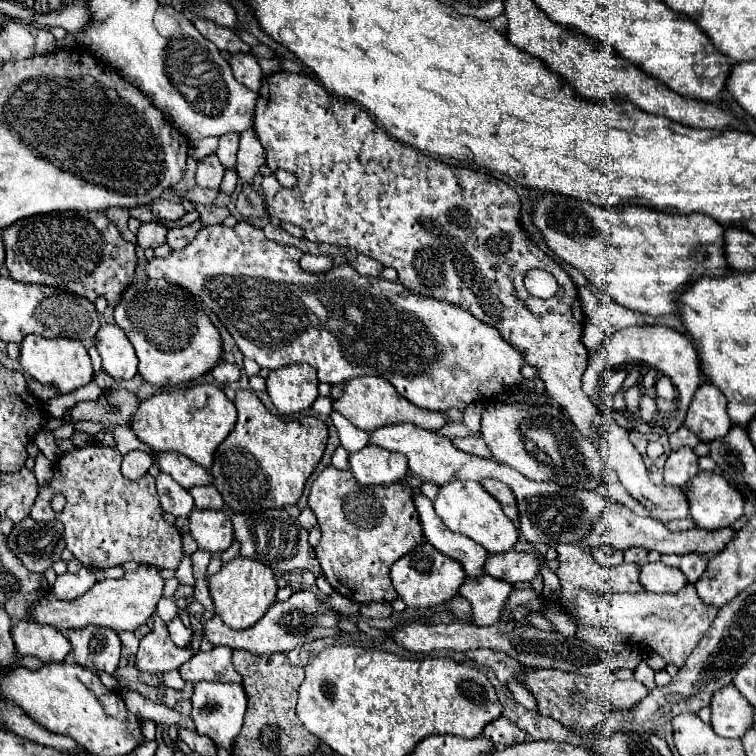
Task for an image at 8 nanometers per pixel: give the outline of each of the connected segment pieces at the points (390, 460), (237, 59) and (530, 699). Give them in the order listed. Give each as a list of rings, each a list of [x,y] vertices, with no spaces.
[[[368,444],[360,452],[350,454],[350,466],[356,480],[364,486],[388,486],[404,480],[408,474],[408,462],[402,454],[390,452],[376,444]]]
[[[234,54],[230,58],[230,66],[234,72],[234,78],[244,84],[246,88],[258,92],[260,90],[260,82],[262,82],[262,70],[256,62],[256,58],[246,56],[246,54]]]
[[[514,680],[509,682],[507,686],[516,702],[528,710],[536,709],[536,700],[525,685]]]

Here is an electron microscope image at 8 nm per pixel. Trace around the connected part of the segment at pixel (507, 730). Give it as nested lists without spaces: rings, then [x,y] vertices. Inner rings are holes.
[[[500,716],[498,720],[490,722],[484,732],[482,732],[494,746],[498,748],[506,748],[506,746],[514,746],[514,744],[522,744],[526,742],[526,732],[520,730],[514,722],[510,722],[508,718]]]

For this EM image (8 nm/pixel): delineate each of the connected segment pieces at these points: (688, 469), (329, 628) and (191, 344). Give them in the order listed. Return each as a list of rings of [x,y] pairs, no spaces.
[[[680,448],[672,452],[664,466],[664,482],[684,488],[688,480],[692,480],[700,472],[698,456],[692,448]]]
[[[302,590],[292,594],[286,602],[274,602],[268,612],[248,630],[232,630],[228,628],[220,616],[214,616],[204,624],[204,636],[214,644],[224,644],[230,648],[242,648],[252,654],[272,654],[272,652],[290,652],[296,646],[302,646],[306,642],[318,640],[318,638],[328,638],[340,634],[338,622],[350,616],[358,614],[358,604],[336,594],[332,594],[326,600],[320,600],[314,592]]]
[[[146,280],[146,282],[132,282],[124,292],[120,304],[114,308],[116,324],[126,332],[128,340],[132,342],[136,356],[140,358],[138,372],[142,378],[154,386],[178,386],[190,380],[200,378],[208,370],[212,370],[222,360],[222,338],[216,326],[210,322],[206,312],[198,306],[202,304],[196,300],[188,290],[170,284],[166,280]]]

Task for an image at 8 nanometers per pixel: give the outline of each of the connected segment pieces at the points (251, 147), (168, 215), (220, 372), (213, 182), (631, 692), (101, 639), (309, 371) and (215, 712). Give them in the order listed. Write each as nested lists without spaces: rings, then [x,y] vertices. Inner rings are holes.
[[[254,128],[244,130],[240,134],[240,148],[238,148],[238,162],[236,162],[238,176],[250,182],[258,172],[258,166],[262,166],[264,162],[266,162],[266,152],[258,142]]]
[[[160,198],[160,200],[156,200],[156,204],[152,204],[150,210],[152,210],[154,218],[166,220],[166,222],[180,220],[180,218],[186,214],[184,206],[182,206],[180,202],[176,202],[176,200],[170,200],[170,198]]]
[[[220,362],[214,370],[212,370],[212,376],[224,384],[224,386],[230,386],[234,382],[240,380],[240,366],[238,364],[230,364],[230,362]]]
[[[210,154],[198,162],[196,168],[196,184],[200,188],[218,188],[224,176],[224,166],[216,158],[216,154]]]
[[[616,680],[610,692],[610,702],[618,708],[618,710],[628,710],[634,704],[638,704],[644,696],[648,694],[646,686],[638,680]]]
[[[86,626],[82,630],[68,630],[72,654],[78,664],[94,670],[114,674],[120,660],[120,638],[114,630],[102,626]]]
[[[308,364],[284,366],[272,370],[268,376],[268,394],[282,414],[306,410],[318,398],[318,376]]]
[[[198,682],[192,694],[192,720],[196,724],[196,732],[208,736],[218,748],[232,752],[234,740],[240,734],[244,712],[246,712],[246,692],[242,684],[226,684],[226,682]]]

